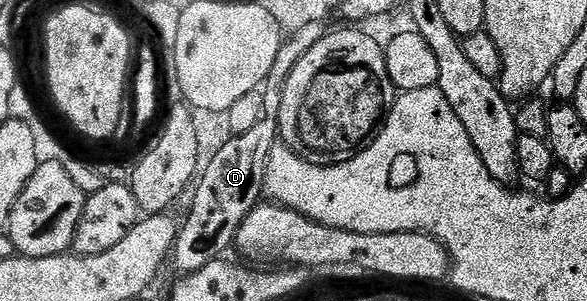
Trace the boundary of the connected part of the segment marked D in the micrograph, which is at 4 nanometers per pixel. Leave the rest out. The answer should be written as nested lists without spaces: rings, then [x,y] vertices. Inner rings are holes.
[[[304,25],[291,32],[282,43],[274,65],[270,69],[261,88],[262,105],[258,111],[258,121],[248,132],[229,136],[212,159],[205,164],[195,187],[191,190],[192,206],[188,218],[179,226],[176,243],[170,252],[170,265],[187,275],[201,269],[206,263],[223,258],[229,248],[233,248],[239,225],[243,223],[252,209],[261,204],[264,192],[265,169],[269,153],[277,144],[280,129],[282,97],[290,71],[297,66],[299,59],[310,51],[314,40],[313,25]]]

